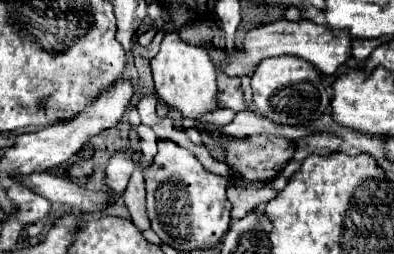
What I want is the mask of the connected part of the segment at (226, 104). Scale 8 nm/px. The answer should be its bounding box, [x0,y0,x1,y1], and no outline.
[217,70,247,112]

